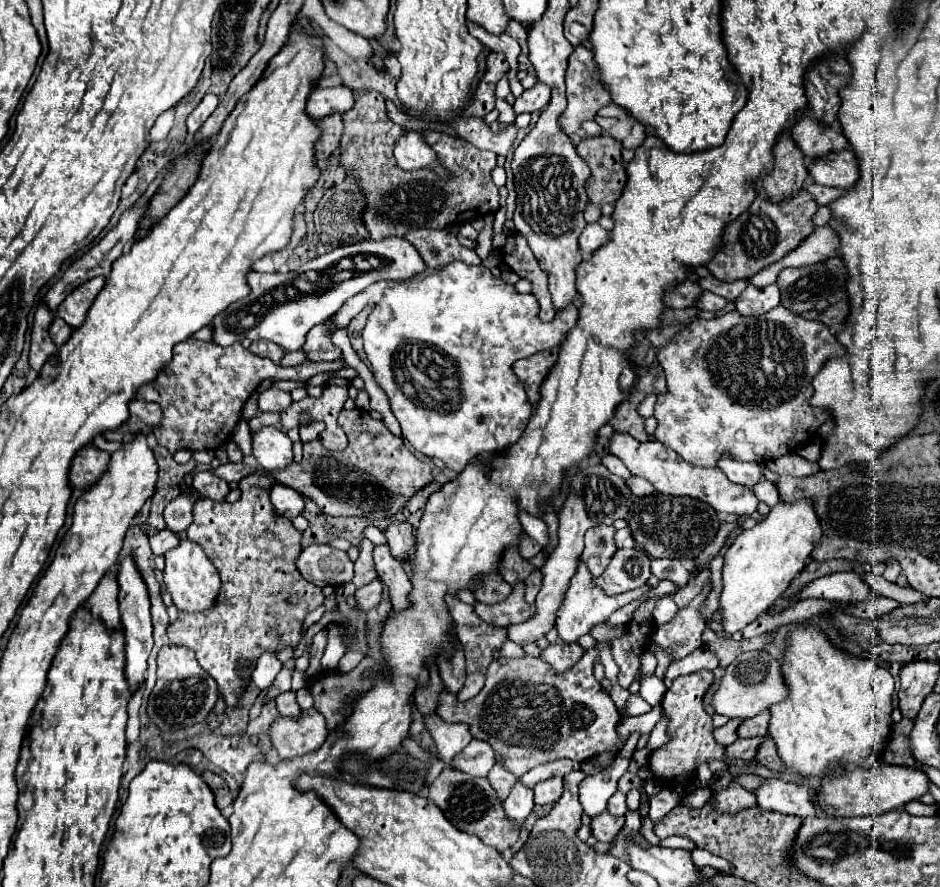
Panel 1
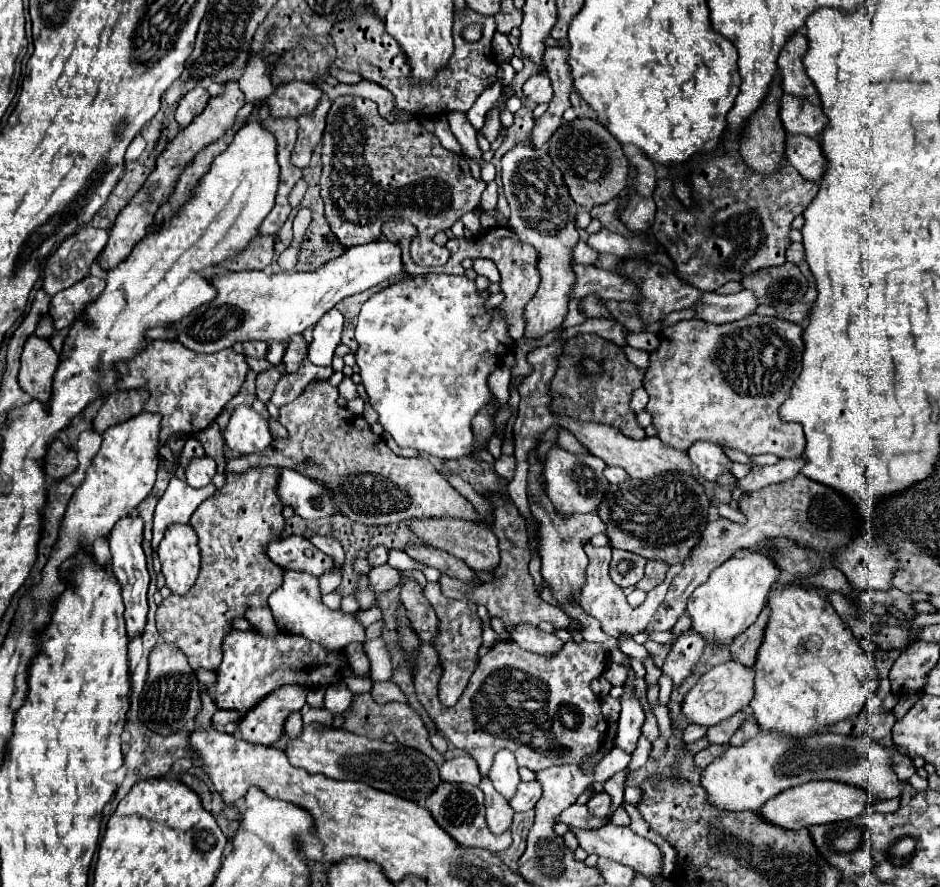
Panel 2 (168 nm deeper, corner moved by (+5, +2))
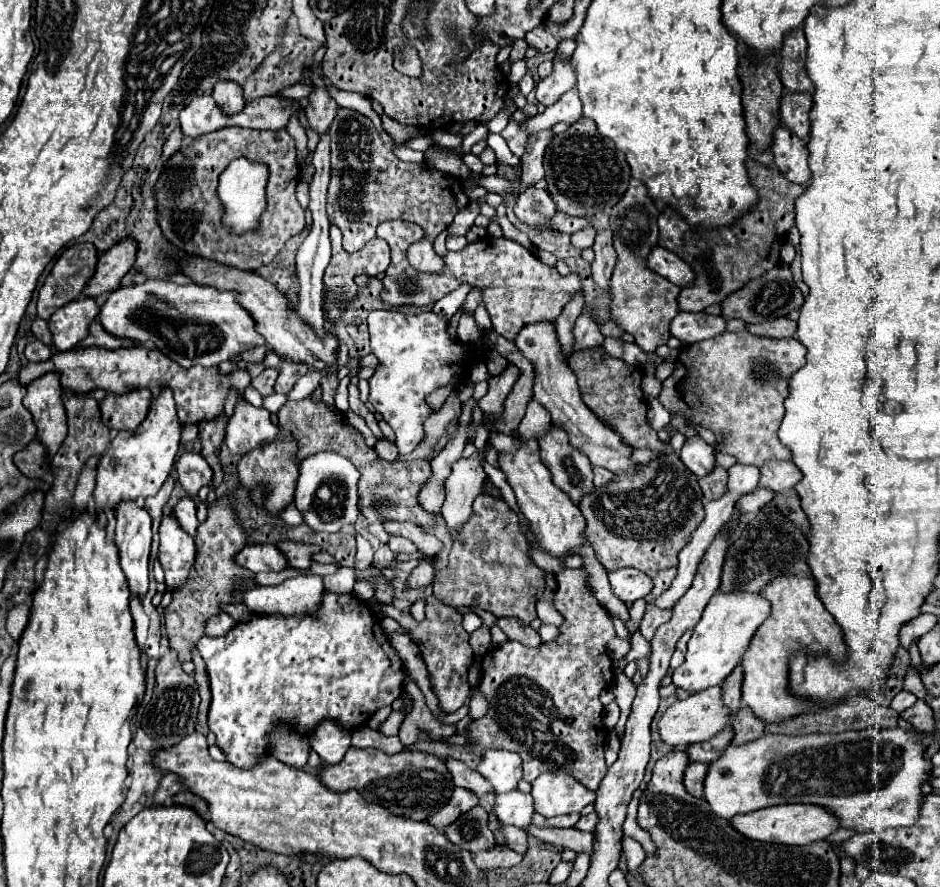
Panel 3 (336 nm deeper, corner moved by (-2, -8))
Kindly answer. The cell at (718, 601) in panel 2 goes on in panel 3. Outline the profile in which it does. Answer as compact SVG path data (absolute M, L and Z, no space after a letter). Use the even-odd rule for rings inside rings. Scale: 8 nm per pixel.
M718 591L712 595L704 613L694 627L694 635L688 641L688 653L684 665L680 665L672 673L672 683L686 691L700 691L712 685L722 683L730 671L740 663L742 655L746 653L756 627L760 627L770 615L770 601L764 599L760 593L750 591Z

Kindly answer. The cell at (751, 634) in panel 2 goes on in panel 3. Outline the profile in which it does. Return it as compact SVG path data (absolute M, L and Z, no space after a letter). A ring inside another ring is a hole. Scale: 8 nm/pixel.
M738 665L726 679L724 679L724 703L730 707L730 711L738 711L742 703L742 681L744 681L744 669Z

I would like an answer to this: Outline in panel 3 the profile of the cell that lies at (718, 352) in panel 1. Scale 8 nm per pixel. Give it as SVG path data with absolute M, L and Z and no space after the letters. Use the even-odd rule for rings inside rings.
M724 331L714 339L704 339L692 345L684 345L676 357L674 373L662 383L662 393L658 401L672 415L682 415L686 421L710 429L720 445L722 453L736 457L742 465L762 467L770 459L792 461L792 451L778 441L778 425L784 417L784 399L790 393L792 375L804 365L806 349L798 339L768 339L758 337L748 331L730 333Z

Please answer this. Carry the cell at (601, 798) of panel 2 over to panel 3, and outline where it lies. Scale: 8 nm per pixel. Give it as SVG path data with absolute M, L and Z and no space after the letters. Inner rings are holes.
M592 811L590 815L582 817L582 819L580 819L580 823L578 823L576 827L578 827L578 829L582 829L582 831L594 831L594 829L596 829L596 825L598 825L598 821L600 821L598 813L596 813L596 811Z

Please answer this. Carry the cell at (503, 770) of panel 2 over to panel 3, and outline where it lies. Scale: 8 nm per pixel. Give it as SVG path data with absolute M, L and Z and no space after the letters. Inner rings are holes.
M486 751L476 769L492 783L496 795L514 791L522 779L522 759L512 751Z

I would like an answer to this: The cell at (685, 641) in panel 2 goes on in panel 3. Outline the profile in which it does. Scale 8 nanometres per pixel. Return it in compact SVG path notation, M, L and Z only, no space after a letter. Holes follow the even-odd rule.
M692 629L686 631L686 633L680 637L680 641L678 641L678 645L676 645L676 651L674 651L674 655L672 655L672 661L670 661L670 667L672 667L672 669L676 669L676 667L680 667L680 665L684 663L684 659L686 659L686 643L688 643L690 635L692 635Z

